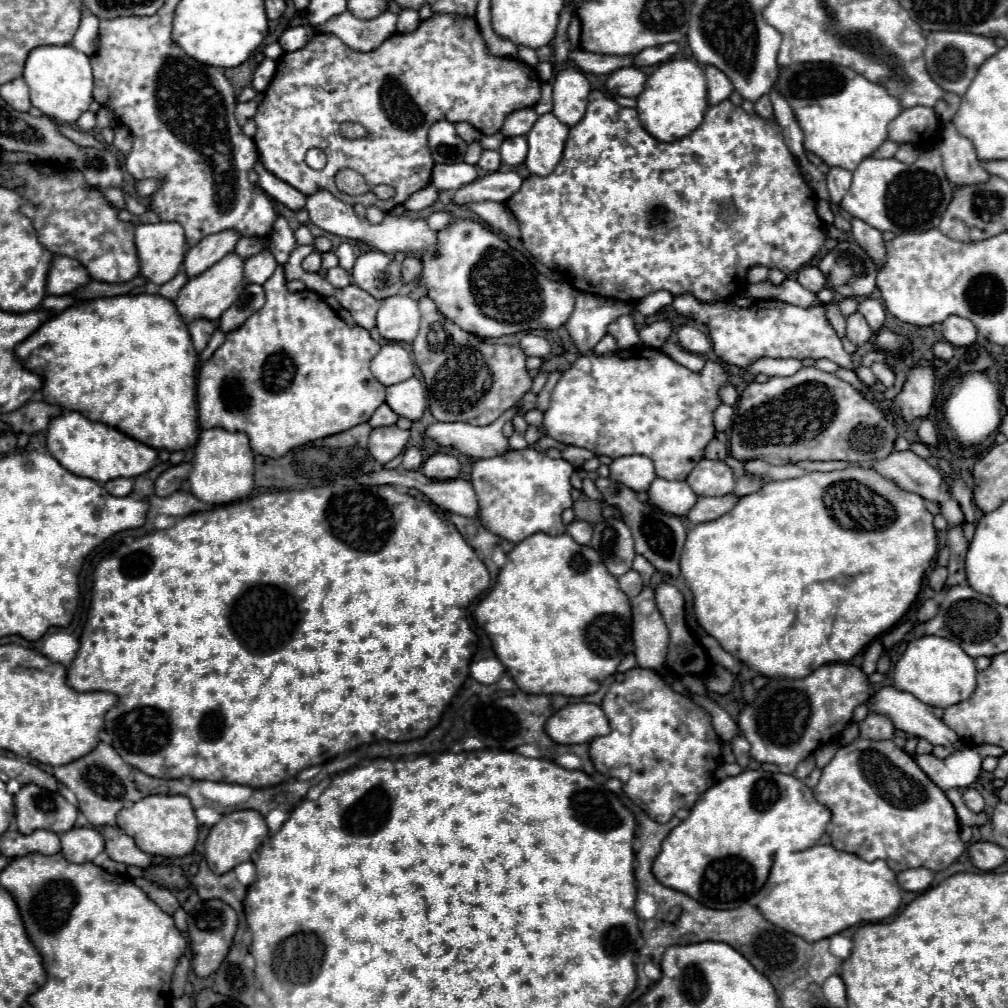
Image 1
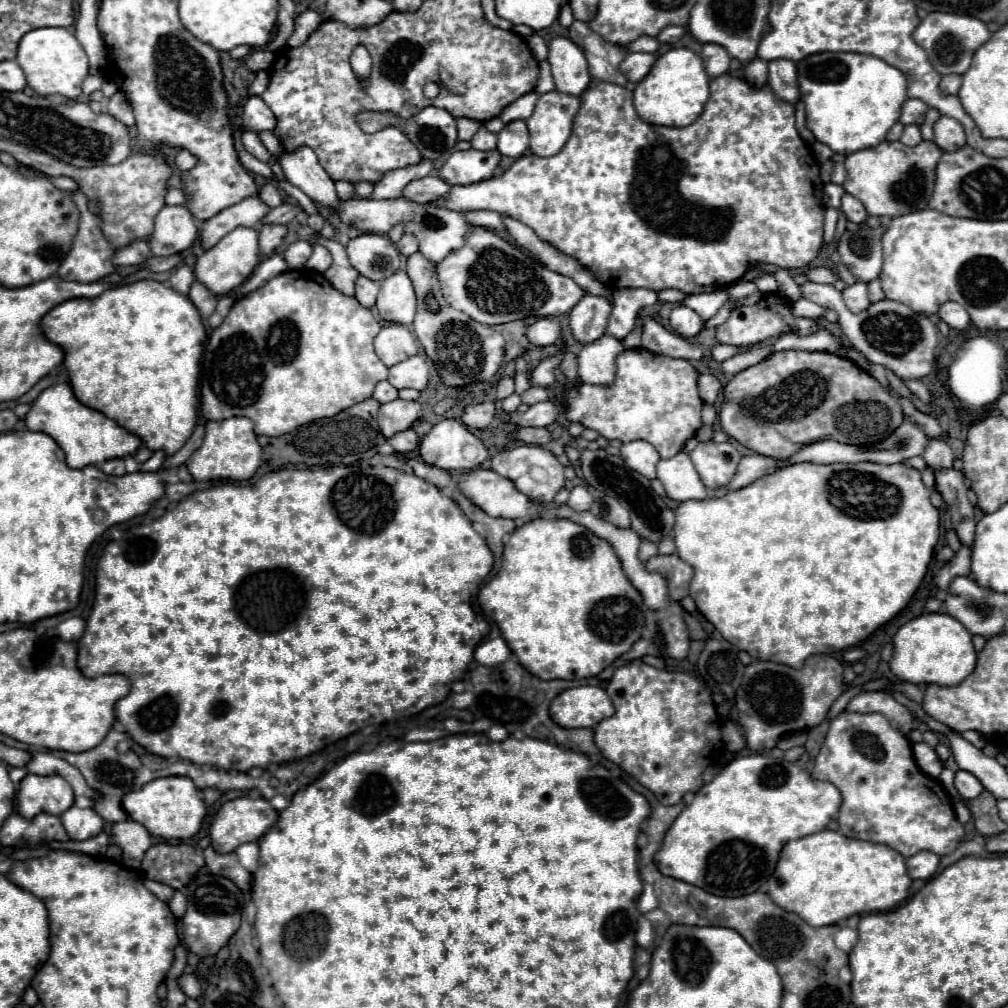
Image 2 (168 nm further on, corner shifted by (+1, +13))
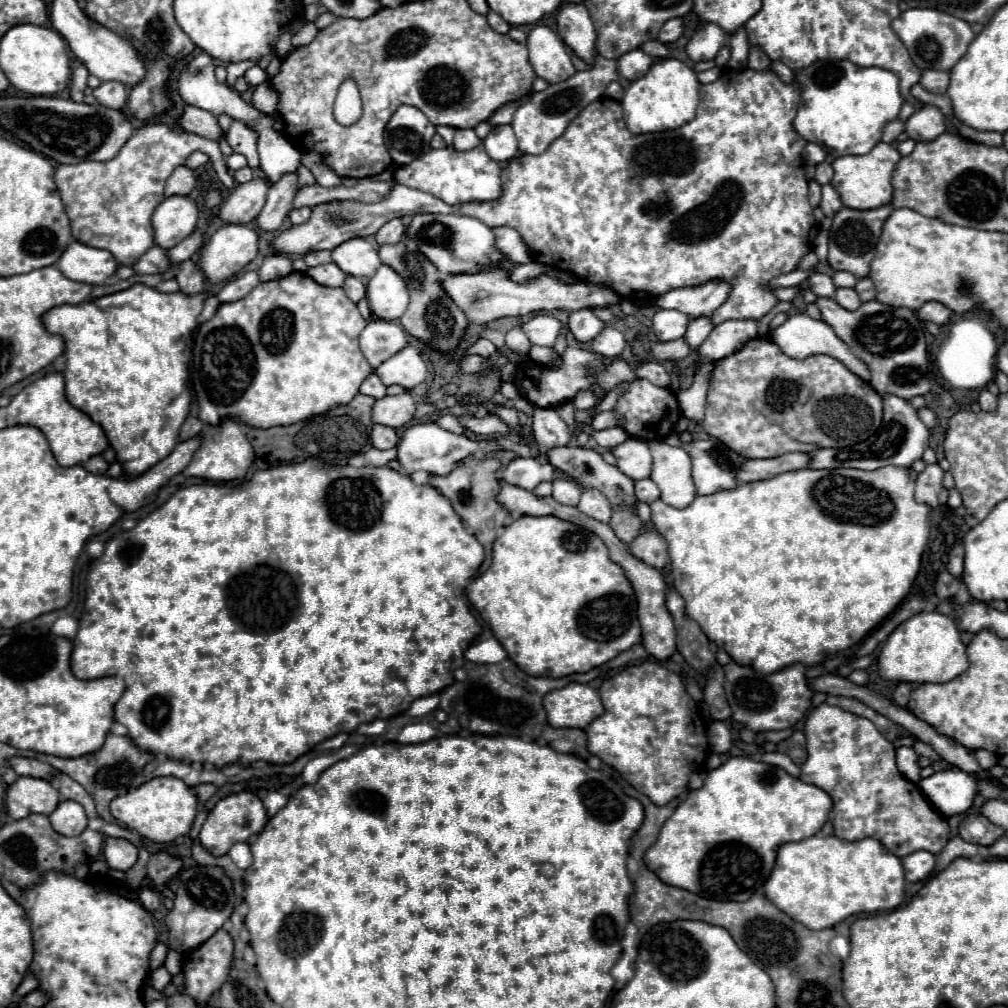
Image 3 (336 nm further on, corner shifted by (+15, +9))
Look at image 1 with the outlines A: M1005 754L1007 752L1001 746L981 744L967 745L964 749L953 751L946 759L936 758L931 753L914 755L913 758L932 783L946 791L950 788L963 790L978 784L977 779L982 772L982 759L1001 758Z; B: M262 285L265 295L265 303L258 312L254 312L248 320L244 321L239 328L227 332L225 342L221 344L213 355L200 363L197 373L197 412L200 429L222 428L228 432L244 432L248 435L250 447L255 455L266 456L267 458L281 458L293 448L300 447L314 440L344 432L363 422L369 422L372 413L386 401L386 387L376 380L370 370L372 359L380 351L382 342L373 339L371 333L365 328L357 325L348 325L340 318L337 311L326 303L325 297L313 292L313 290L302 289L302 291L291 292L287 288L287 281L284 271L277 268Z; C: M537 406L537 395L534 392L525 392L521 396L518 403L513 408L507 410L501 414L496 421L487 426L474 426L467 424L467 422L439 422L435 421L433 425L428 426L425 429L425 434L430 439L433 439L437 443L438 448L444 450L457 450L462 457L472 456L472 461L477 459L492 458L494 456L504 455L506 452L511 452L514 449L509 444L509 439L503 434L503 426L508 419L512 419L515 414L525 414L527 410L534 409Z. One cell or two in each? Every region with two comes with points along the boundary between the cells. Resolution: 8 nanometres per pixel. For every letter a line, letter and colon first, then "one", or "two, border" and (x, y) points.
A: one
B: one
C: one

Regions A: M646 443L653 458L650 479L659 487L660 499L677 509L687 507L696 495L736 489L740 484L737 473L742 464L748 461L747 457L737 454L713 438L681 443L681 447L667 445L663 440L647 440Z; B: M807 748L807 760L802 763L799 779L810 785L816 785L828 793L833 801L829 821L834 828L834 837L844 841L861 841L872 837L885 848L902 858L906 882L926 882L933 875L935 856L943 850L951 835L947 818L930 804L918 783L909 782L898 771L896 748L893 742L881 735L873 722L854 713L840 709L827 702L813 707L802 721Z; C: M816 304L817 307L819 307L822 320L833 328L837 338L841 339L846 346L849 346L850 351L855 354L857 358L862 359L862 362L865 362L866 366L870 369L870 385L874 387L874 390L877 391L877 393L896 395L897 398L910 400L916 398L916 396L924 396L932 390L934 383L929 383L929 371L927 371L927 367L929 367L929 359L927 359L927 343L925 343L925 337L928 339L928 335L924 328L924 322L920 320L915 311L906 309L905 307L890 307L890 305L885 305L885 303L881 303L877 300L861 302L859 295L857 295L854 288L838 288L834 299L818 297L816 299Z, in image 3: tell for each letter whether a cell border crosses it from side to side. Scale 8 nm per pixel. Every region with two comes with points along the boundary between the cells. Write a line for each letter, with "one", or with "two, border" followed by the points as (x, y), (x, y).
A: two, border (680, 447), (690, 457), (691, 476), (696, 494)
B: two, border (935, 854), (928, 850), (919, 849), (906, 854), (902, 858)
C: two, border (834, 299), (849, 310), (856, 308), (862, 302)

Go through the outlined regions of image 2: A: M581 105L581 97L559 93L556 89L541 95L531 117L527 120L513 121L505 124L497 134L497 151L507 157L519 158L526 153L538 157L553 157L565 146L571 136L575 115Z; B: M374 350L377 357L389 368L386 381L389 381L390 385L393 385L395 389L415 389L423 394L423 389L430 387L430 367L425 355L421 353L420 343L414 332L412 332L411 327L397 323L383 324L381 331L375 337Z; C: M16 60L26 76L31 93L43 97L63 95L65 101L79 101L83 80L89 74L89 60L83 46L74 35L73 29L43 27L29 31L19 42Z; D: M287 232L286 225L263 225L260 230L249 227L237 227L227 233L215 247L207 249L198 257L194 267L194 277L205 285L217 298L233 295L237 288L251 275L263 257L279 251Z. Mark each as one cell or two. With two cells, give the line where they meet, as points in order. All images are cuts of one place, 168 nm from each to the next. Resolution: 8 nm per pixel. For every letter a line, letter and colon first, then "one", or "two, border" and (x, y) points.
A: two, border (526, 120), (525, 123), (529, 135), (527, 149), (529, 152)
B: two, border (420, 353), (412, 354), (389, 368)
C: one
D: two, border (258, 230), (257, 247), (262, 257)

